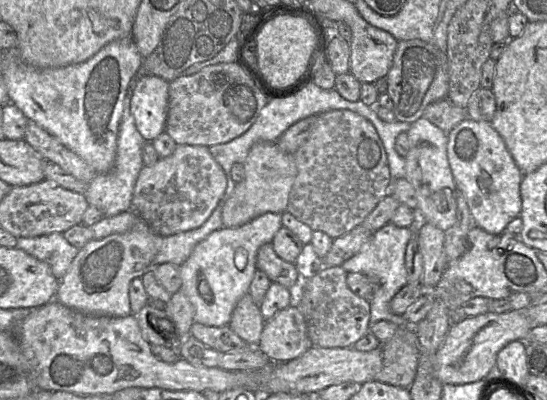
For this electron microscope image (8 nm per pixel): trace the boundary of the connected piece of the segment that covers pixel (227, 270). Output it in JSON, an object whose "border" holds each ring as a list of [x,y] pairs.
{"border":[[[266,212],[240,227],[222,227],[215,230],[195,246],[188,259],[179,266],[182,279],[180,289],[194,306],[195,322],[216,327],[229,325],[237,302],[249,293],[251,281],[257,270],[259,248],[272,242],[276,232],[282,226],[282,213]]]}

